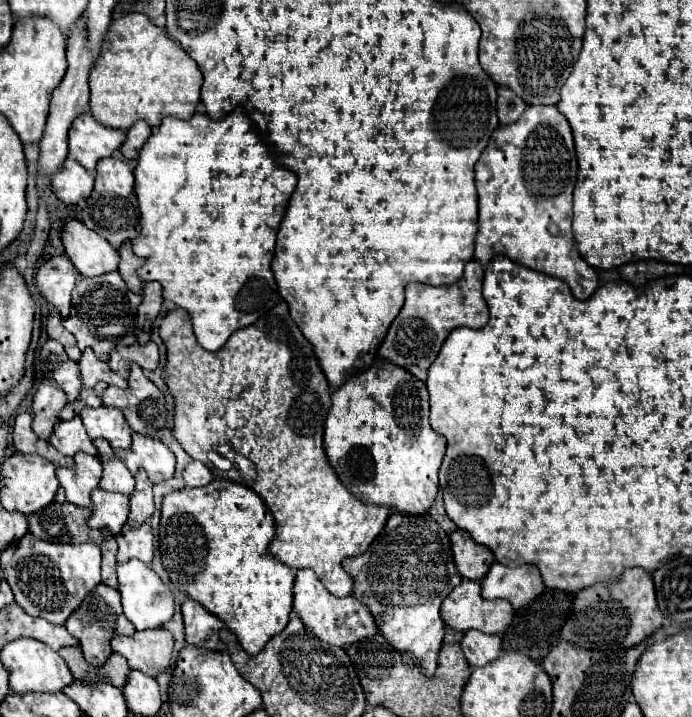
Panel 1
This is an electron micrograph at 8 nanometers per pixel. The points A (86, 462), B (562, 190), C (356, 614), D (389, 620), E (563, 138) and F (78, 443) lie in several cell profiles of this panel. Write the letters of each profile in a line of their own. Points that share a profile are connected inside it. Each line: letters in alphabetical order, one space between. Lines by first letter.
A
B E
C
D
F

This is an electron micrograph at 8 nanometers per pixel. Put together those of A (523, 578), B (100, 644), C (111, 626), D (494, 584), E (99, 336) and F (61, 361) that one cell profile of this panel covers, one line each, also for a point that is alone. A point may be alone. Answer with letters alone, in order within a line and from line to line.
A D
B C
E
F

